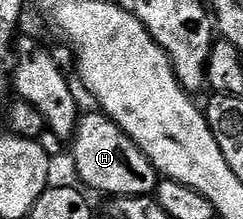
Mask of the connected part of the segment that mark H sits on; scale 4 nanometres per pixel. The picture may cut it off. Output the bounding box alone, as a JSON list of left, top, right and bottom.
[69,114,157,197]

